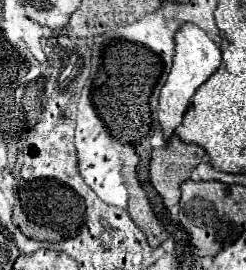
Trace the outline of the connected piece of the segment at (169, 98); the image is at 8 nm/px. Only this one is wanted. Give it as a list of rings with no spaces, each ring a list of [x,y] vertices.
[[[184,24],[178,32],[176,32],[176,56],[174,56],[174,66],[168,74],[168,80],[164,82],[162,90],[160,90],[160,104],[158,104],[158,122],[164,130],[164,138],[170,138],[172,132],[176,130],[176,126],[182,124],[182,116],[188,110],[190,98],[194,96],[196,88],[200,84],[204,84],[208,80],[208,76],[212,76],[220,62],[220,48],[208,38],[208,34],[200,28],[196,28],[194,24]]]

